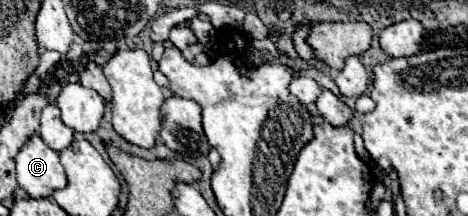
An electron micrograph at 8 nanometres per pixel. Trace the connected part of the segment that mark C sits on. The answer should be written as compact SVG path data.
M31 137L31 141L17 155L17 181L19 187L33 199L51 197L53 191L67 185L59 153L49 149L41 137Z

